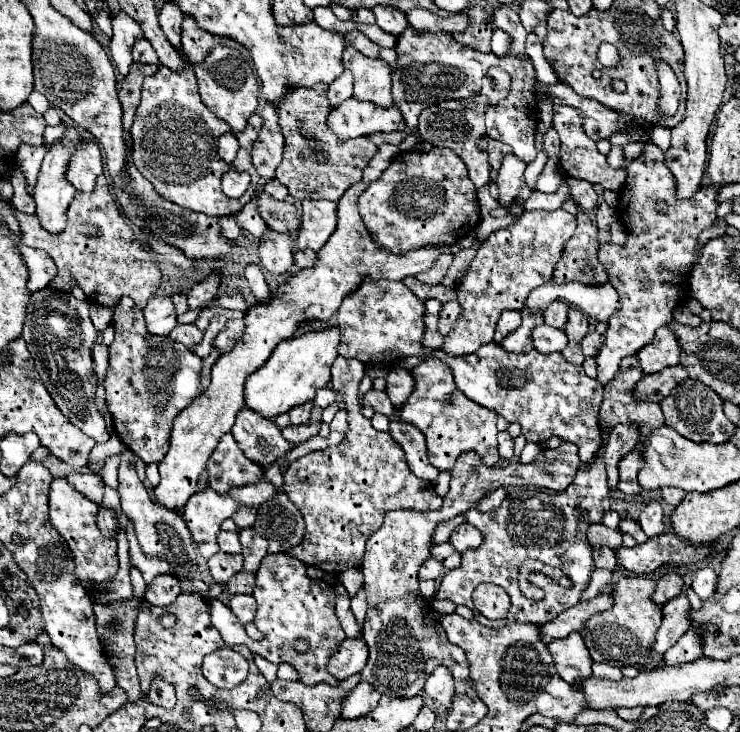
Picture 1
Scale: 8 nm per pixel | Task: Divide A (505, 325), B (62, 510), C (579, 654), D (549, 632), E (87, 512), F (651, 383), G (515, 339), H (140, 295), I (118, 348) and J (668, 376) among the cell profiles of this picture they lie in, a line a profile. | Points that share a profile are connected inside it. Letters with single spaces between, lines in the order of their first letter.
A
B E
C
D
F J
G
H
I

